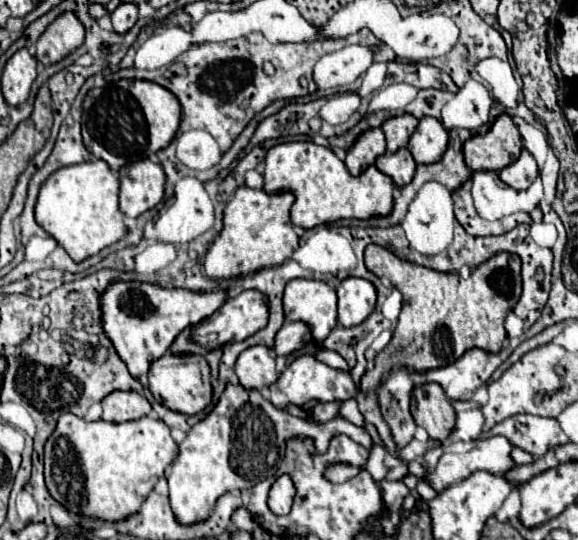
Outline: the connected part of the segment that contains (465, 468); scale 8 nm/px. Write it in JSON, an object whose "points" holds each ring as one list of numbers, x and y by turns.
{"points":[[493,436,493,438,485,438,485,440,471,440,471,442,455,442,455,444,443,444,443,446,431,448,425,454,427,474,423,476,423,480,431,488,435,488,435,492,443,492,449,486,469,478,477,470,485,470,491,474,505,474,507,468,511,468,511,464,513,464,513,460,509,458,511,448,513,446,503,436]]}

